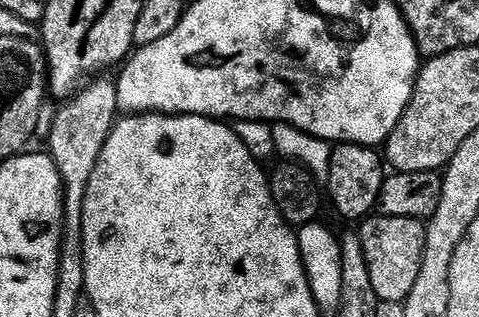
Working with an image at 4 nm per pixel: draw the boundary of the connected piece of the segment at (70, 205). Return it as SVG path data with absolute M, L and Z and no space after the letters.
M100 77L100 82L92 81L84 85L55 114L51 122L51 131L47 134L47 146L59 179L63 181L63 244L59 247L59 271L57 280L61 284L85 280L85 260L83 259L83 205L93 168L101 156L104 144L111 135L111 128L117 121L118 102L115 96L115 82Z

